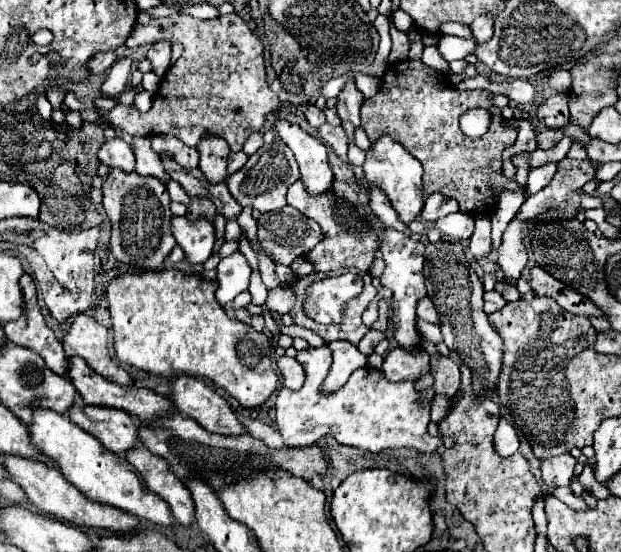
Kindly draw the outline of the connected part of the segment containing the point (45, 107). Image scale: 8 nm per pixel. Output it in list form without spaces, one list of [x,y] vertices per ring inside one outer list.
[[[40,94],[37,98],[36,108],[40,116],[46,121],[51,120],[52,106],[47,100],[45,94]]]

